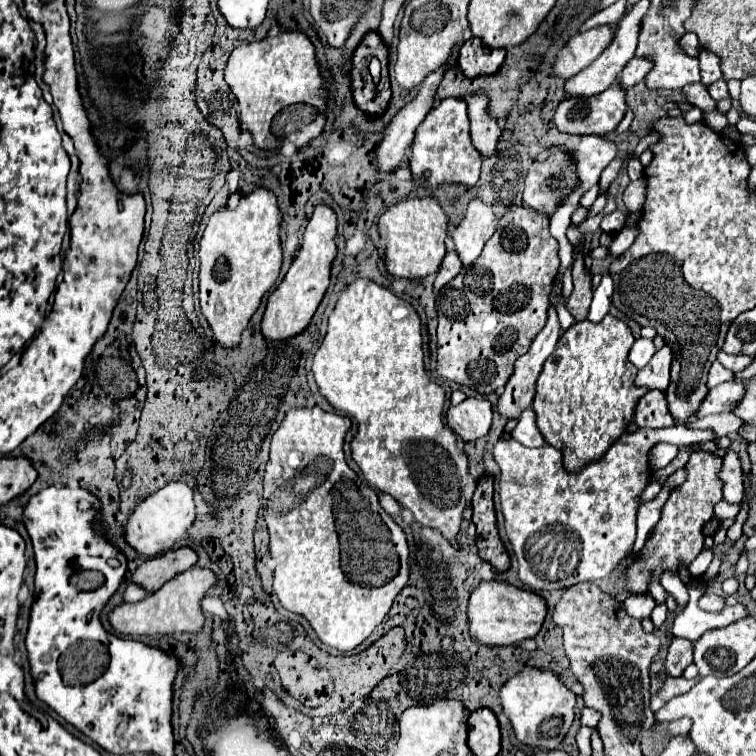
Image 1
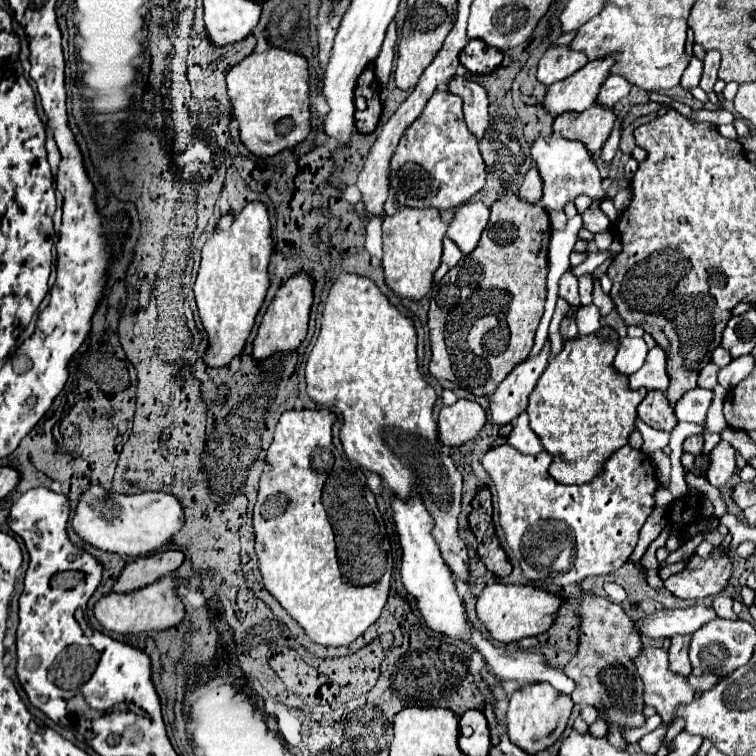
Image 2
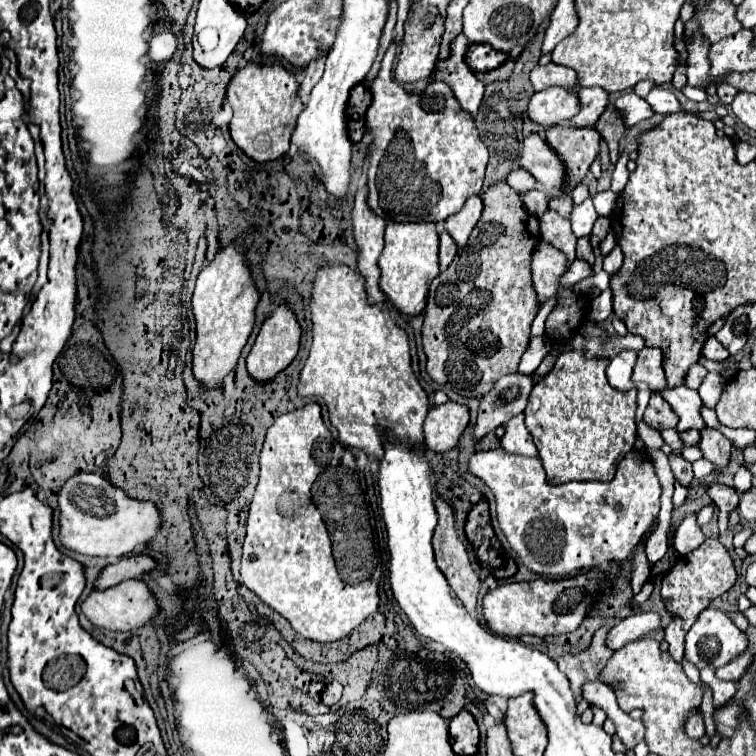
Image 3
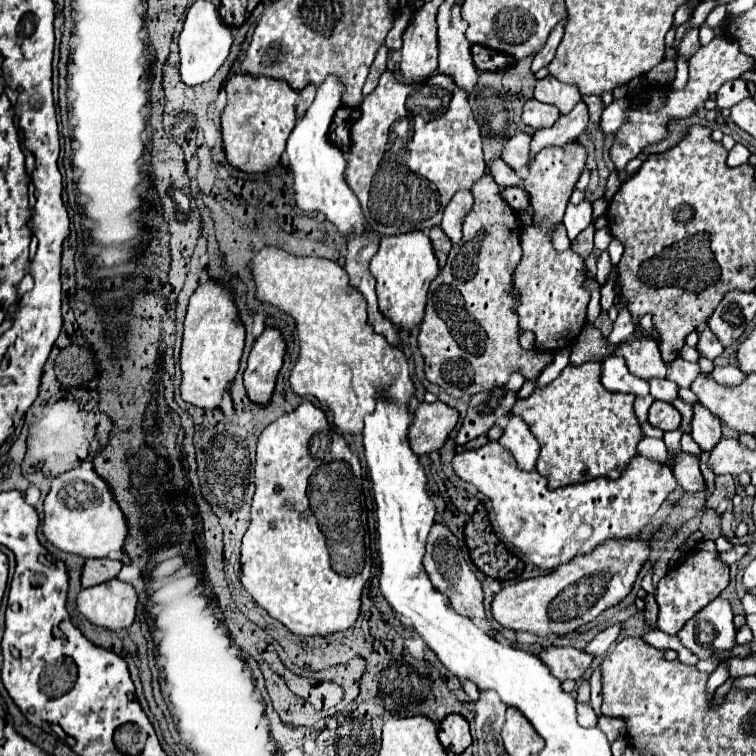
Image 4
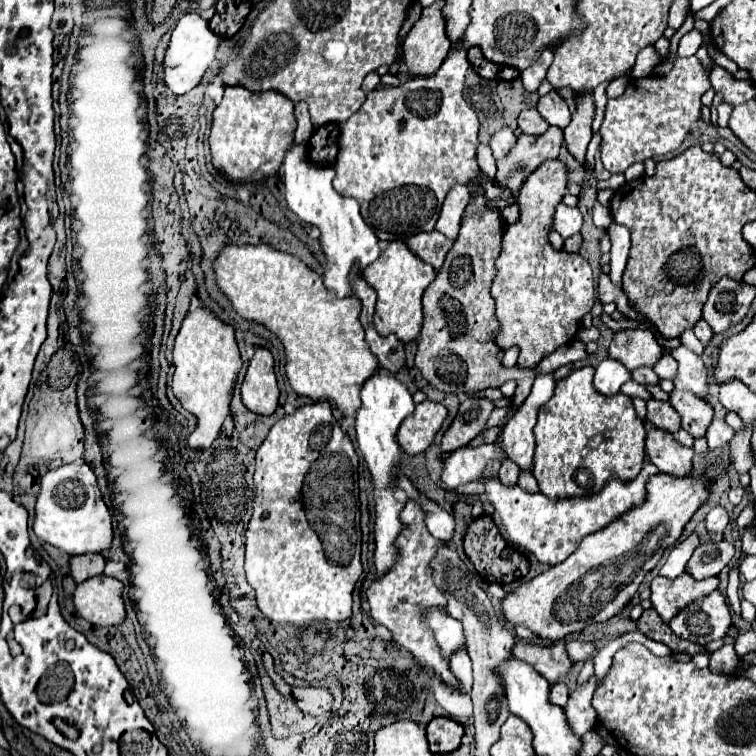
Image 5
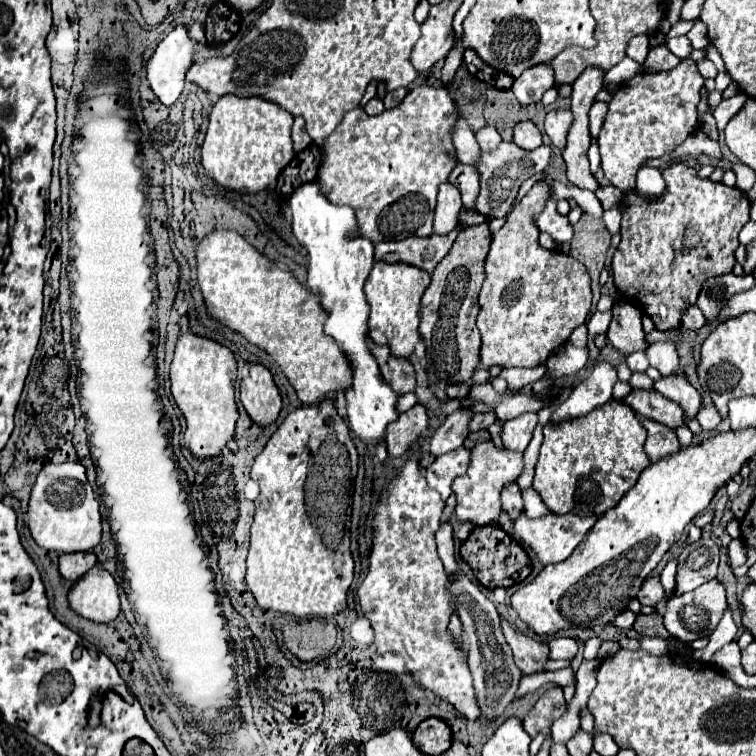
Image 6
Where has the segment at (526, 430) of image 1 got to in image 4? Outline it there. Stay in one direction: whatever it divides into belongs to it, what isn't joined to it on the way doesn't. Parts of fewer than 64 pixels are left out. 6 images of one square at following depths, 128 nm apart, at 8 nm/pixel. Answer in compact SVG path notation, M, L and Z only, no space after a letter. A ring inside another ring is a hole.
M514 416L508 420L500 444L512 452L520 470L534 470L534 464L538 460L538 440L522 418Z

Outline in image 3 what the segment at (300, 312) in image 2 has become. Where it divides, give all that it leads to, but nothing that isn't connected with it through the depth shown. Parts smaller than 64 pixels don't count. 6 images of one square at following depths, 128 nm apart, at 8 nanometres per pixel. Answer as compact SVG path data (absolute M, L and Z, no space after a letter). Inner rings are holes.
M278 306L270 318L266 318L266 322L260 328L260 334L246 358L246 368L248 374L252 376L254 382L258 384L266 384L270 382L278 372L282 372L296 356L300 346L300 326L292 314L292 310L288 310L286 306Z

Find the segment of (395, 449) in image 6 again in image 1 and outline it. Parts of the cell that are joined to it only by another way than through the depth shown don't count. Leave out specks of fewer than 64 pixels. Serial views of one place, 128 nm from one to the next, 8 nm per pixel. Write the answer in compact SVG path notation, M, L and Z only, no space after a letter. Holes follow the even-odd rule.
M466 398L446 412L446 422L464 442L478 440L490 430L492 406L484 398Z

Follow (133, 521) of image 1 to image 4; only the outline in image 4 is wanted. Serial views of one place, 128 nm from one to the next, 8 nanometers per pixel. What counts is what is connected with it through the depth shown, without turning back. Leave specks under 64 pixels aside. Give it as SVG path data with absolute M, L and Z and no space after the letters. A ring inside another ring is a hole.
M72 468L72 470L68 470L68 472L64 472L52 480L50 492L44 498L42 534L46 536L46 540L50 544L54 544L62 552L78 554L82 558L106 558L106 556L112 558L112 556L122 554L122 546L124 546L124 538L128 534L128 526L126 526L126 520L122 516L120 506L112 498L108 484L90 468L88 470L86 468Z

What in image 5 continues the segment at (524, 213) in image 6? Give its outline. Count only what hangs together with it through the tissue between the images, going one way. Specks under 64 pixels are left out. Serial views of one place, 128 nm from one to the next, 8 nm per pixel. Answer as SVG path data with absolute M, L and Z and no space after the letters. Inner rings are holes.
M548 160L528 180L522 184L522 190L518 194L518 206L520 206L520 218L514 224L508 224L504 228L502 236L502 250L496 258L496 276L492 280L492 298L496 302L496 320L500 324L498 332L494 334L496 346L500 350L508 350L512 346L520 348L516 366L520 368L532 368L538 366L542 358L558 350L560 346L566 346L574 340L580 320L584 314L588 314L594 306L596 292L594 292L594 280L592 280L592 268L580 254L568 254L564 250L554 250L548 242L548 232L552 230L552 214L556 204L562 202L562 196L566 194L566 166L560 160Z

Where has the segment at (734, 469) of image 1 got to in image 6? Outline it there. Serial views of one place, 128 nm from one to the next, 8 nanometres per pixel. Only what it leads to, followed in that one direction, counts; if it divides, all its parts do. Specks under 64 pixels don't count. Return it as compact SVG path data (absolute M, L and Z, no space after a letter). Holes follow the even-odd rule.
M674 374L664 376L654 382L654 390L680 404L686 418L694 418L702 406L700 394L696 392L694 386L690 386L690 382L684 376L674 376Z

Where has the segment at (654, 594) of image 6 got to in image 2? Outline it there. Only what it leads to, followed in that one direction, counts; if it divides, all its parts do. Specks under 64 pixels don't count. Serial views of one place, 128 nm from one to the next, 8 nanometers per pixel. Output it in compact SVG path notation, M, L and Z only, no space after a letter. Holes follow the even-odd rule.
M726 535L710 556L692 556L682 572L664 580L664 588L682 600L696 600L724 592L732 576L732 560L726 552L731 540L732 536ZM672 636L670 638L670 648L668 648L668 654L670 654L670 670L676 672L676 674L682 674L682 676L688 676L692 672L692 666L690 666L690 660L688 660L688 648L690 648L690 636Z

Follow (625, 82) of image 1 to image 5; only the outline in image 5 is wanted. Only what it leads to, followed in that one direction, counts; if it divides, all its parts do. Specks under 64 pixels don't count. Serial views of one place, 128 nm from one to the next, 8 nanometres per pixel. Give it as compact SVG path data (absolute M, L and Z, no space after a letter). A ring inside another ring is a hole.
M548 128L542 136L520 134L512 152L508 152L504 160L496 162L494 184L516 192L542 162L554 160L558 156L562 140L564 136L560 128Z

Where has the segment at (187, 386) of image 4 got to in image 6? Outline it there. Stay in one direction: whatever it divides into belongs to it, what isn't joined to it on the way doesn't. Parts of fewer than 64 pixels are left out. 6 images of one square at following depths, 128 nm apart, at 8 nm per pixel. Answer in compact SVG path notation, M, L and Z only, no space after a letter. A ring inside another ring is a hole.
M190 330L178 338L176 354L170 366L172 396L176 406L186 418L184 440L190 452L204 460L214 458L222 452L226 442L234 436L238 408L234 400L234 382L236 382L236 360L234 354L218 342L200 338Z

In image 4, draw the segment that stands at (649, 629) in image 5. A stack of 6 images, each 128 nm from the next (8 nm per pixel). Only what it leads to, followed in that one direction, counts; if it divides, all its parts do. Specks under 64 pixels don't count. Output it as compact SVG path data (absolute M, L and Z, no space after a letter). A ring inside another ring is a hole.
M646 596L646 608L644 608L644 622L650 626L650 628L656 628L656 616L658 616L658 606L656 606L656 600L654 596Z

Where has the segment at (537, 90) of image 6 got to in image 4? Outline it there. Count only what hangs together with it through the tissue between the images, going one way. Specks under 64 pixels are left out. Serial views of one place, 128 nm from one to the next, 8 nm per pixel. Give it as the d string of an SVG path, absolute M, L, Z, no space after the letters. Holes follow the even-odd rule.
M562 20L562 22L552 30L552 34L550 34L548 42L544 44L544 48L534 56L532 68L530 68L532 74L536 74L540 68L544 68L544 66L548 66L548 64L552 62L552 58L554 58L554 54L556 54L556 48L558 48L562 36L564 36L564 26L566 26L566 20Z

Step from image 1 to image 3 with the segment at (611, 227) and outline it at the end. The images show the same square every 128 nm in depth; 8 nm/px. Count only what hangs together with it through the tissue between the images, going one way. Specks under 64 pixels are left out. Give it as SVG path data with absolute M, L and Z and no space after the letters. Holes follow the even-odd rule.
M584 200L582 204L578 206L572 206L572 214L570 214L570 222L572 222L572 232L574 236L590 236L592 232L592 224L594 220L598 218L594 206L592 206L592 200Z

